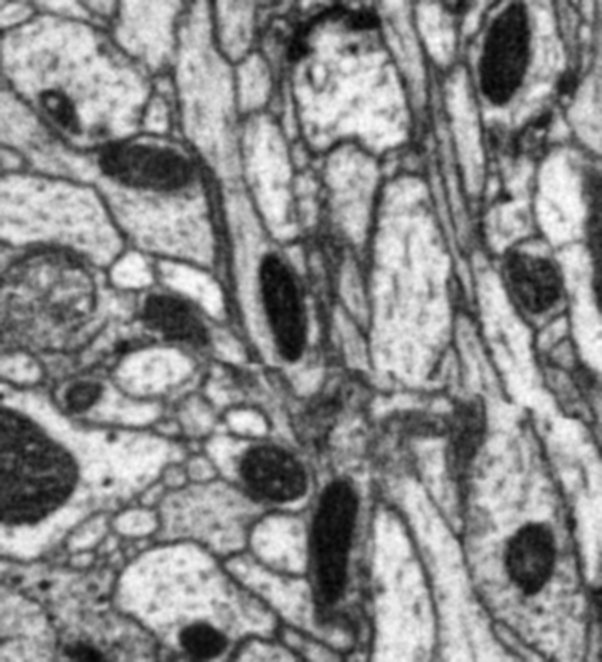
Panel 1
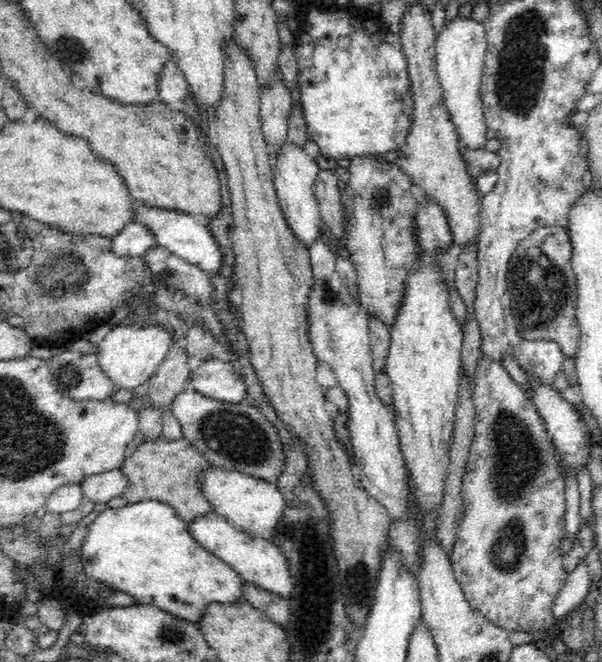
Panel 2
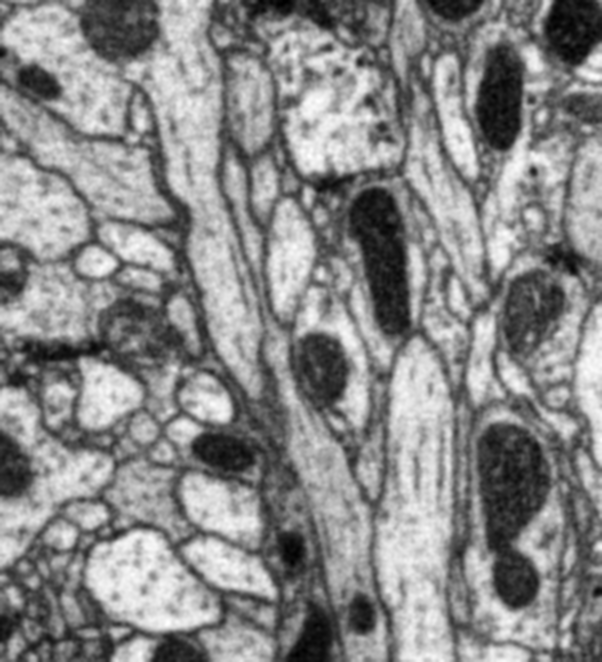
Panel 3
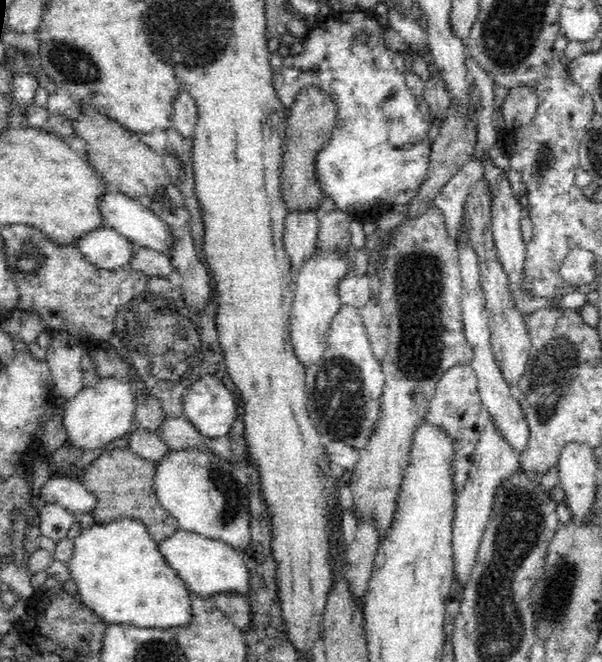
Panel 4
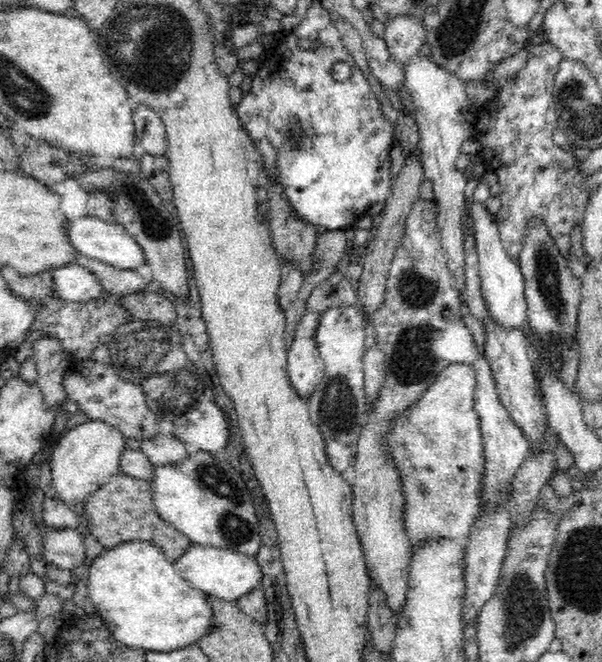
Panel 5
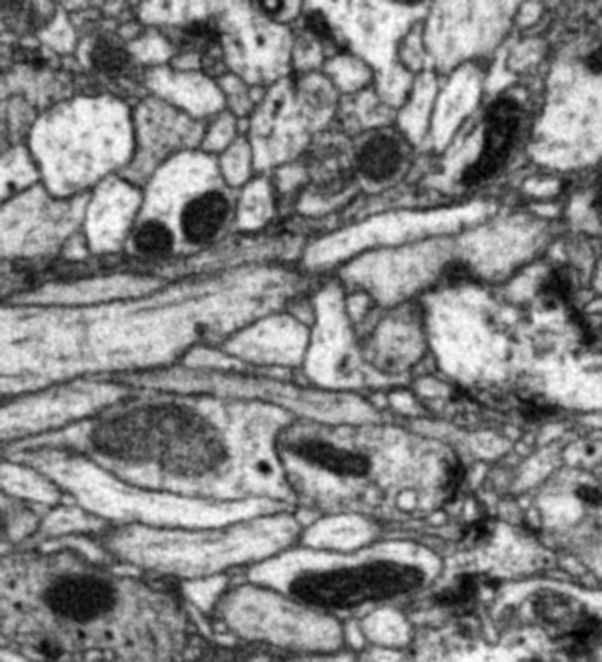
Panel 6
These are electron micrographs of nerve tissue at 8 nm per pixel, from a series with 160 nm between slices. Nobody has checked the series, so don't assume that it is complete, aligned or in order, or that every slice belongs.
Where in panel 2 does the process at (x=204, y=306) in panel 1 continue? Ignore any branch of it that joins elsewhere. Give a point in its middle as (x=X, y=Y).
(x=182, y=235)

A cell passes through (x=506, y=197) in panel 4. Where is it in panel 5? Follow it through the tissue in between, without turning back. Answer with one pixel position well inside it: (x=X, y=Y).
(x=503, y=286)

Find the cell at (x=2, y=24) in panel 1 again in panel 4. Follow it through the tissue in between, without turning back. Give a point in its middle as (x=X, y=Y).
(x=24, y=17)

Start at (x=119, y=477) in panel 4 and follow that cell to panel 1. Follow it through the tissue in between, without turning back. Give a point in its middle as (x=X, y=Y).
(x=218, y=514)

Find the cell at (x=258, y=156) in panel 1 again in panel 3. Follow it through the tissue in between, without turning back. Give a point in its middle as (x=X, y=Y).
(x=293, y=250)

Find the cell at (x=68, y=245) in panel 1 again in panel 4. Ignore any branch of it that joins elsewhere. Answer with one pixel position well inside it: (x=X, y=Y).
(x=31, y=178)

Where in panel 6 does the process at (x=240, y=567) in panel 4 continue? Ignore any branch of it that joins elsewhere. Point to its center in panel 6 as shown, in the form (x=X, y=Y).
(x=106, y=218)

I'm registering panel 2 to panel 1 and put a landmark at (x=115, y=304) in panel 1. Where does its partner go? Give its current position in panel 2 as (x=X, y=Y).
(x=133, y=278)

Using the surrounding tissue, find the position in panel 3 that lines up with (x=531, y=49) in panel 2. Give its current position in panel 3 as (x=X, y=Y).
(x=513, y=62)

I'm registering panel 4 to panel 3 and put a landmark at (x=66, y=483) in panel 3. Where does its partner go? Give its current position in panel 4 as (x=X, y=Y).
(x=73, y=474)

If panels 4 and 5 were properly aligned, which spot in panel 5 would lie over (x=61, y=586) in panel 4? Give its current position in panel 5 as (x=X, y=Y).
(x=92, y=620)

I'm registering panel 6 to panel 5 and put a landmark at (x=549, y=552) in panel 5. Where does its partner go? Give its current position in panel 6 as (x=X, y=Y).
(x=94, y=562)

